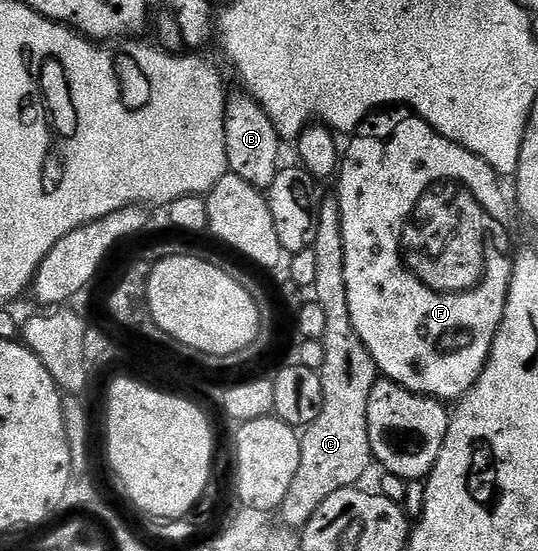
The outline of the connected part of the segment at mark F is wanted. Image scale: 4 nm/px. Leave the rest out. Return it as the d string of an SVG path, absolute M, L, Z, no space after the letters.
M398 106L393 110L379 110L367 116L358 127L353 140L354 144L348 145L347 148L345 145L340 171L336 177L336 199L342 215L344 238L344 282L348 290L348 314L352 314L352 326L360 342L364 342L368 354L372 354L379 373L385 379L396 382L409 392L419 392L422 396L432 396L443 402L457 402L466 395L476 378L480 378L488 354L492 350L496 330L504 318L508 286L514 273L514 268L502 268L504 260L502 256L498 256L504 238L500 224L505 224L504 230L512 230L512 210L504 210L504 205L508 203L507 193L494 190L496 186L492 186L492 180L500 180L500 177L479 156L444 138L427 120L421 120L405 106Z

